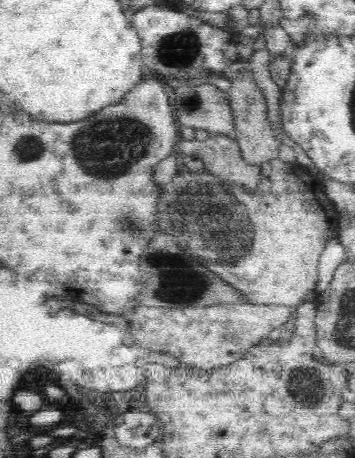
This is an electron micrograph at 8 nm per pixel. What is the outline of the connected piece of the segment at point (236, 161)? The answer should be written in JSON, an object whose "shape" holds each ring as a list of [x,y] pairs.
{"shape":[[[211,134],[206,140],[181,139],[173,148],[175,155],[190,155],[201,159],[205,172],[220,180],[241,184],[245,190],[253,191],[259,182],[259,164],[247,164],[234,135]]]}

